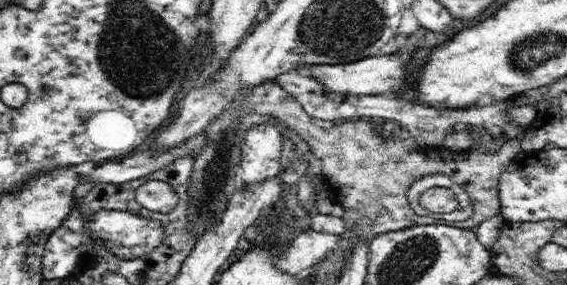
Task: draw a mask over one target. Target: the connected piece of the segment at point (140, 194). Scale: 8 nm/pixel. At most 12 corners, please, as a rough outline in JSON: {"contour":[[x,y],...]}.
{"contour":[[152,180],[136,190],[153,213],[169,214],[179,195],[169,183]]}

